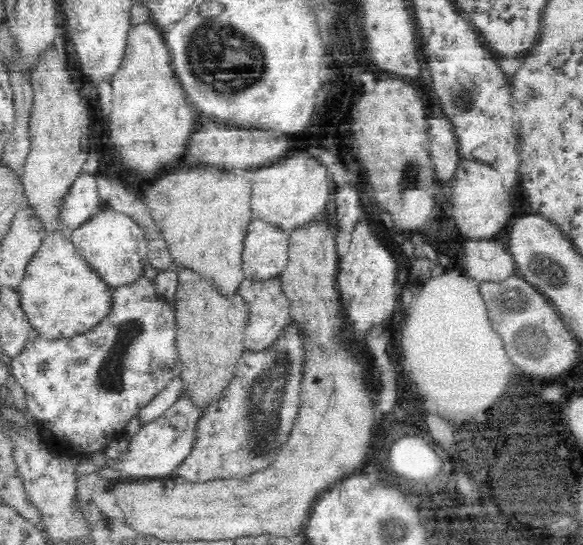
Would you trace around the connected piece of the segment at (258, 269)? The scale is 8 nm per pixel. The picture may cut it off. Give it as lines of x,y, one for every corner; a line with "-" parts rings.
252,218
242,254
242,267
246,278
268,281
278,278
288,265
290,235
274,226

